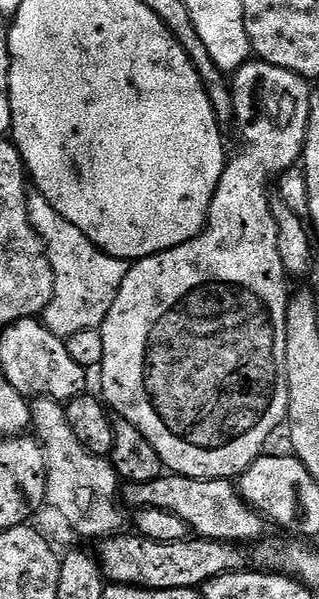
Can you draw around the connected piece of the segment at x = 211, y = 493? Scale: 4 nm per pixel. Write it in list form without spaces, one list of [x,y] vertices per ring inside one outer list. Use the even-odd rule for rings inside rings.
[[[164,474],[153,482],[127,484],[121,492],[122,499],[132,504],[132,509],[160,508],[169,510],[185,522],[196,537],[220,540],[226,544],[250,545],[264,539],[265,520],[254,508],[249,508],[239,495],[239,489],[230,479],[198,480],[188,476]]]

